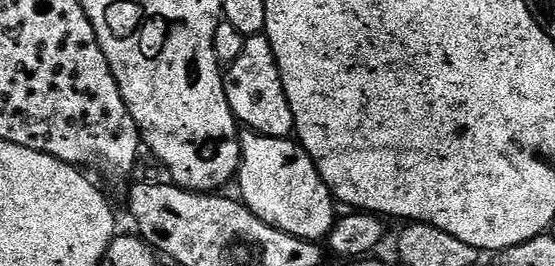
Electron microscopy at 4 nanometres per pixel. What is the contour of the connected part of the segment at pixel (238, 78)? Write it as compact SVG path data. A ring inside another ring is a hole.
M251 35L246 38L243 53L224 72L227 101L242 128L256 131L272 139L289 139L294 134L293 114L283 89L279 65L266 35Z

